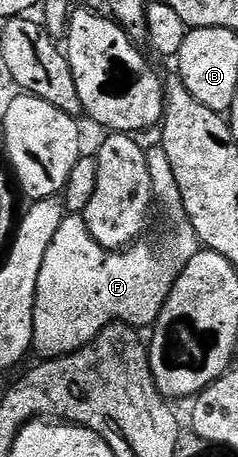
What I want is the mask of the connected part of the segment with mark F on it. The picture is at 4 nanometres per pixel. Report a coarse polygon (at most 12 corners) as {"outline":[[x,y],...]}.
{"outline":[[82,216],[53,235],[33,349],[68,357],[102,329],[154,326],[201,244],[106,249]]}

